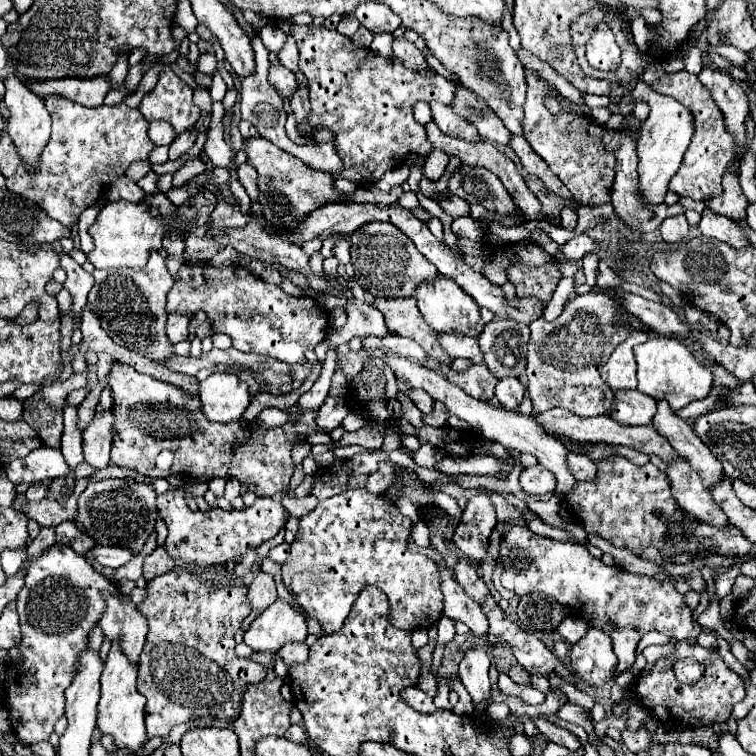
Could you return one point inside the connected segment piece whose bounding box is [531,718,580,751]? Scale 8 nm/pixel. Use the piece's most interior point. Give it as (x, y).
(560, 736)

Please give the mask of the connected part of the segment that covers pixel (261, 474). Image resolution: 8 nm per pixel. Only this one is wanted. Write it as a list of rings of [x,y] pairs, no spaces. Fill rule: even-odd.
[[[114,363],[112,371],[110,371],[110,379],[108,379],[110,391],[112,391],[112,411],[114,411],[114,439],[112,439],[112,451],[110,451],[110,459],[114,465],[122,467],[122,469],[134,469],[150,479],[158,479],[164,477],[164,471],[160,471],[156,467],[156,457],[162,449],[168,449],[174,453],[174,461],[170,471],[166,473],[182,473],[186,477],[200,477],[200,475],[208,475],[208,477],[236,477],[238,481],[244,481],[248,485],[256,487],[256,495],[258,497],[272,497],[274,493],[280,493],[282,489],[288,487],[290,475],[294,471],[292,459],[290,459],[290,449],[294,443],[304,441],[298,437],[298,433],[312,433],[316,429],[314,423],[314,415],[316,411],[308,411],[304,413],[298,423],[292,425],[282,425],[282,427],[274,427],[274,429],[262,429],[260,423],[256,421],[254,425],[242,425],[238,421],[232,423],[210,423],[200,407],[200,399],[186,395],[182,389],[156,381],[148,375],[138,373],[136,369],[132,369],[130,365],[124,363]]]

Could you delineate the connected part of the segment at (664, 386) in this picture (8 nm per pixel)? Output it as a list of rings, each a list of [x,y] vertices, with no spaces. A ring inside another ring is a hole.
[[[652,335],[646,343],[634,347],[634,355],[638,363],[638,391],[658,401],[666,399],[674,411],[696,399],[708,397],[712,389],[712,373],[702,367],[678,339],[662,339],[660,335]]]

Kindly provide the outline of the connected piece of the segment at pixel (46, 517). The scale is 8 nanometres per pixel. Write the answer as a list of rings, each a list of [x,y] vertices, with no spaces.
[[[76,495],[66,501],[66,505],[60,505],[58,501],[42,499],[40,503],[28,503],[24,507],[26,517],[40,523],[40,527],[56,527],[64,521],[76,519]]]

